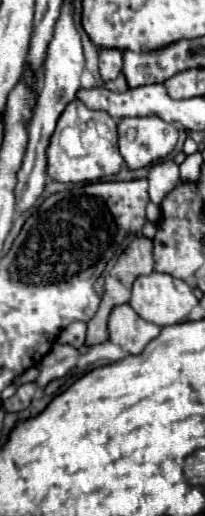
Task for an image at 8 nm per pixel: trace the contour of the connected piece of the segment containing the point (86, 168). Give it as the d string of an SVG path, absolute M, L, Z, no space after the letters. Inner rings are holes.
M73 100L65 106L63 114L57 120L57 128L53 136L49 138L47 146L47 176L55 182L97 182L105 176L113 176L121 170L123 158L119 154L117 146L117 120L113 120L107 112L101 110L89 110L83 102ZM65 126L81 126L81 142L85 148L85 156L81 158L71 158L67 152L59 146L59 132Z

